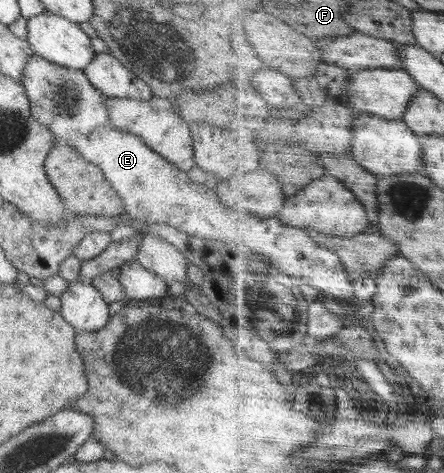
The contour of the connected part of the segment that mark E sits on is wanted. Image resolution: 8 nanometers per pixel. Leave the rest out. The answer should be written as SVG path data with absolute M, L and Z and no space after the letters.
M35 55L25 65L25 80L22 85L30 102L31 116L49 127L58 144L72 146L85 160L95 163L103 171L109 184L123 199L124 215L142 222L168 224L178 231L199 238L205 237L207 240L220 240L239 247L250 246L254 251L271 258L275 268L281 272L308 282L322 295L333 298L337 303L345 307L356 307L359 304L353 282L349 280L349 273L345 269L340 253L333 252L333 249L321 244L320 241L311 237L307 230L283 224L279 218L262 219L261 216L251 214L250 210L243 212L243 210L225 208L213 189L191 180L186 171L159 156L138 136L115 128L108 117L105 106L106 96L87 81L81 70L63 68L46 58Z

